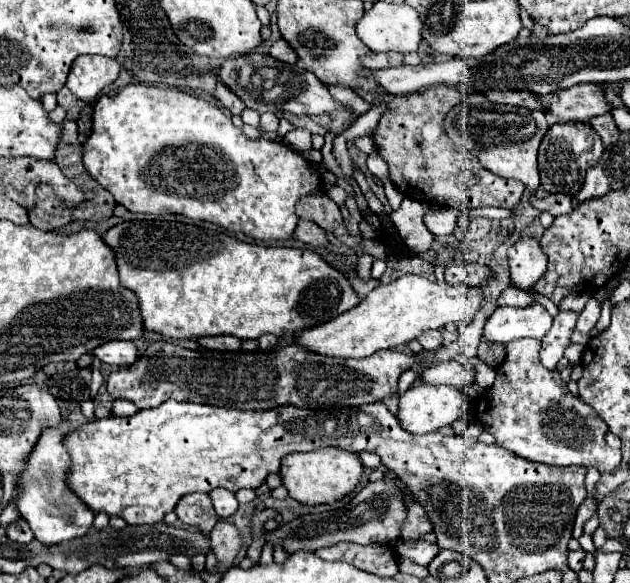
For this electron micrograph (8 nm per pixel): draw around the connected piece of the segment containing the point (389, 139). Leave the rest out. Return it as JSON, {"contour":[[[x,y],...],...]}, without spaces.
{"contour":[[[434,87],[412,95],[380,95],[380,103],[388,103],[388,111],[380,117],[374,131],[378,151],[390,167],[392,183],[404,197],[428,201],[440,207],[454,207],[462,213],[476,207],[514,209],[524,193],[524,185],[514,179],[498,177],[486,171],[478,157],[456,147],[444,133],[446,113],[464,101],[456,87]]]}

